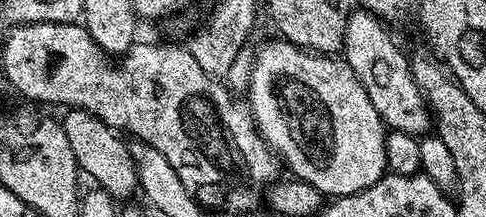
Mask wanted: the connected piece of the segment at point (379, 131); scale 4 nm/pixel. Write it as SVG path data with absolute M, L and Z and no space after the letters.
M273 37L253 59L247 102L257 132L278 160L293 170L292 178L303 180L322 196L354 195L386 175L386 125L344 58L305 51Z

